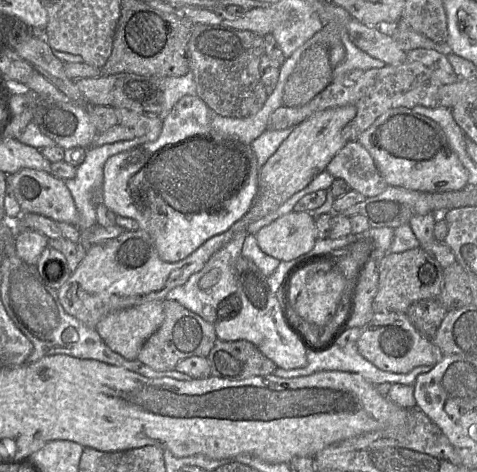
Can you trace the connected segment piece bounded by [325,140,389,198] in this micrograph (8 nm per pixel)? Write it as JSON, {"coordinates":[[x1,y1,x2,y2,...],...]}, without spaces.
{"coordinates":[[348,141,327,165,325,171,347,182,351,190,374,197,389,186,379,173,369,152,357,141]]}

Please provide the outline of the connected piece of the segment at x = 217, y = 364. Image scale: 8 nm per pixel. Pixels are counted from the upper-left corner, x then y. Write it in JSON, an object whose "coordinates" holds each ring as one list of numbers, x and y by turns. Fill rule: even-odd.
{"coordinates":[[216,339,207,356,211,375,228,380,243,380,272,374,277,366,249,341]]}

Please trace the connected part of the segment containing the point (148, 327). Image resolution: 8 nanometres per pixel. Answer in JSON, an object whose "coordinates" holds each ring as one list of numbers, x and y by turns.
{"coordinates":[[152,301,106,315,97,323,95,330,111,350,128,360,136,360,144,343,158,330,163,320,163,301]]}

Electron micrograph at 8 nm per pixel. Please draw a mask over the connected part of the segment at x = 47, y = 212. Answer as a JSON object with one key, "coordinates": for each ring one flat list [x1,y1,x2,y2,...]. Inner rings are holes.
{"coordinates":[[24,168,12,174,6,174,7,187,12,189,12,193,17,199,22,213,35,213,53,219,56,222,65,222,77,226,79,224,79,213,75,205,70,190,65,181,59,179,49,172,40,171,31,168]]}

